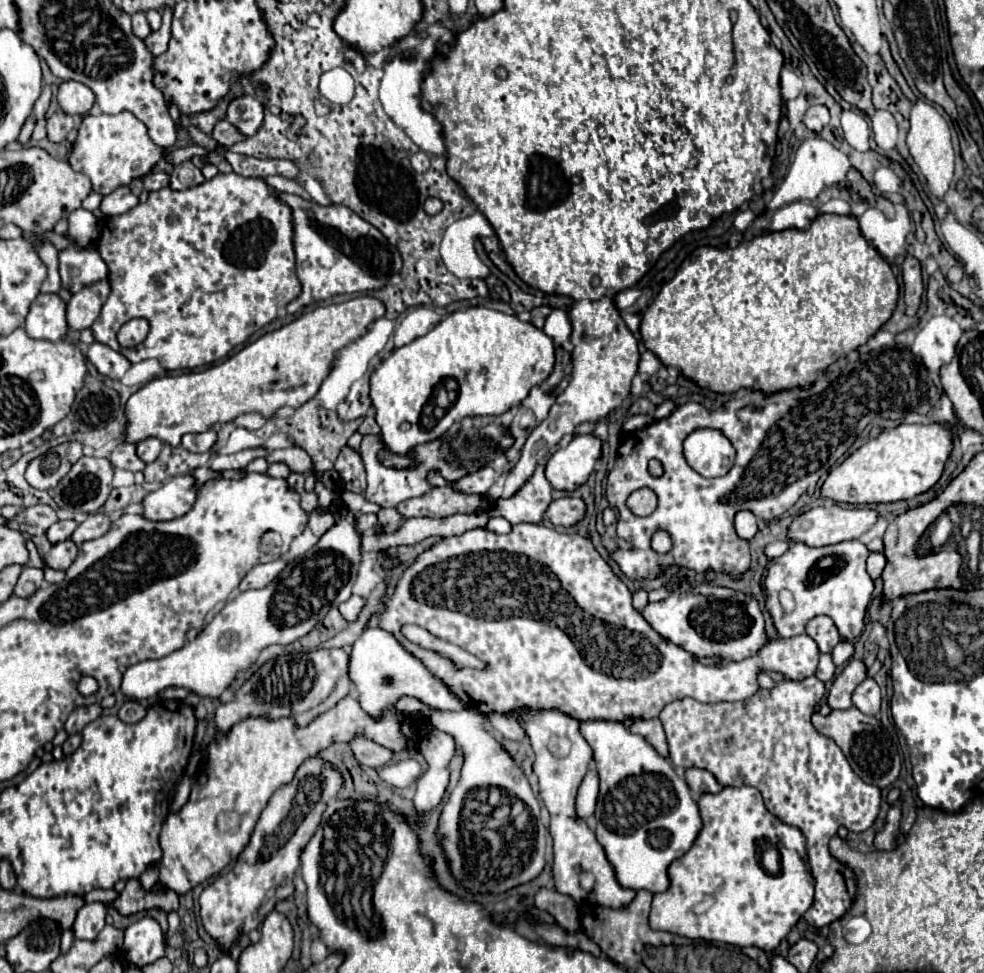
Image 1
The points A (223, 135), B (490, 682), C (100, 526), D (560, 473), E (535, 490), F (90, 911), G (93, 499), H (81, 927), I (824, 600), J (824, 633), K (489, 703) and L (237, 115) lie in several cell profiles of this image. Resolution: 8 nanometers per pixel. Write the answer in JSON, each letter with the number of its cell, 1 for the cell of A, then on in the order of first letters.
{"A":1,"B":2,"C":3,"D":4,"E":5,"F":6,"G":7,"H":6,"I":8,"J":9,"K":2,"L":10}

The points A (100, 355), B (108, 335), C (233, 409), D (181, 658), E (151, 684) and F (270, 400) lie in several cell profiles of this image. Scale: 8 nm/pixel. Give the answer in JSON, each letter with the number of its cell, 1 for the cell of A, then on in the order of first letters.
{"A":1,"B":2,"C":3,"D":4,"E":4,"F":3}

